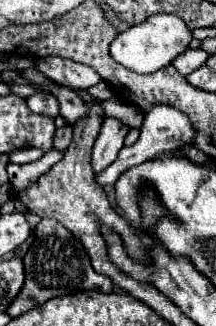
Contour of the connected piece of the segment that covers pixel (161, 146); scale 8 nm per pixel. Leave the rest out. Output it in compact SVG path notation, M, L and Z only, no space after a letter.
M152 105L146 113L144 113L144 123L140 127L140 139L136 145L132 147L122 147L120 149L120 155L116 159L114 165L110 165L106 171L100 173L100 177L96 177L96 183L98 185L114 185L114 181L120 177L120 173L124 173L126 169L134 167L134 165L140 165L152 157L158 157L162 153L170 153L170 151L176 151L184 145L190 145L194 135L196 135L196 129L192 125L192 121L178 109L170 107L170 105Z

